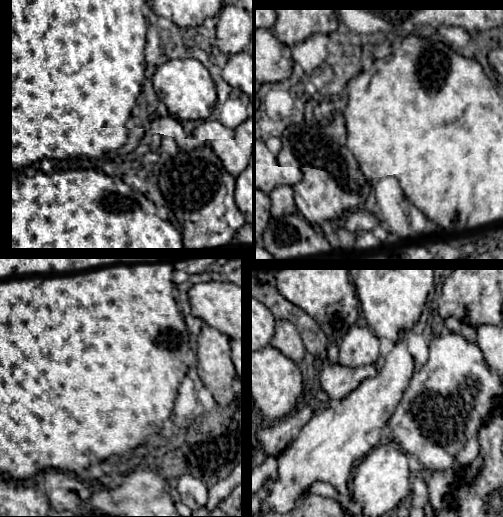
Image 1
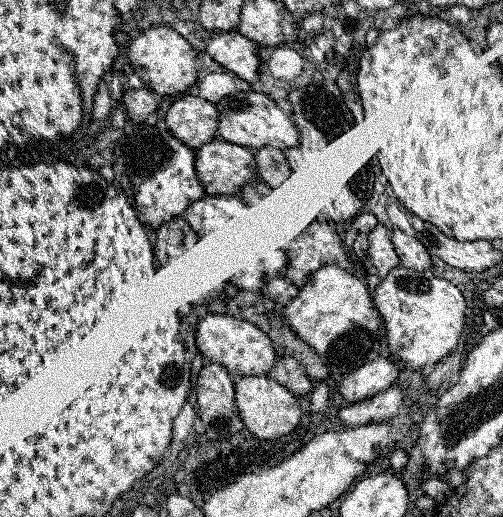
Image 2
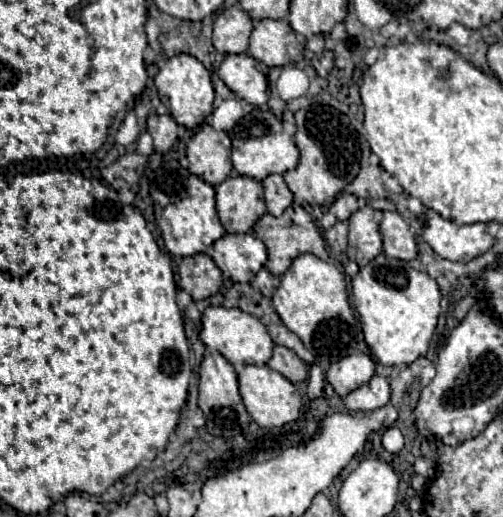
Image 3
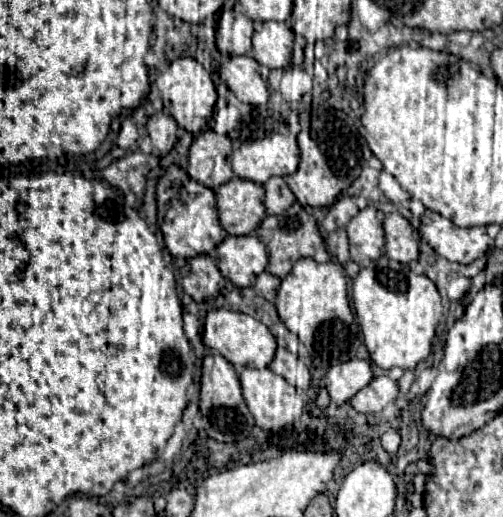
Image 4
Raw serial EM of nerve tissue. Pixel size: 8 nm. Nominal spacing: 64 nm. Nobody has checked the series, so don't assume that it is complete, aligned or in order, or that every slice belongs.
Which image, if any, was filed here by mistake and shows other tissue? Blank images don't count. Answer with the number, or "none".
none

